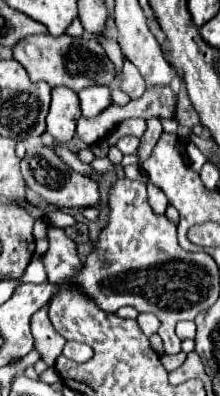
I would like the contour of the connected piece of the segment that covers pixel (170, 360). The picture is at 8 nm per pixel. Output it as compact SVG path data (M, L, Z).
M180 351L178 355L162 355L162 365L168 369L168 371L172 371L172 369L178 369L182 363L184 363L184 359L186 359L186 353L184 351Z

